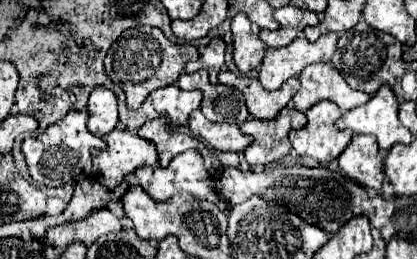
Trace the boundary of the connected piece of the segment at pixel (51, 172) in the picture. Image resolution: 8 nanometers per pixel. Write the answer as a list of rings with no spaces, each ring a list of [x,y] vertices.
[[[70,111],[64,119],[60,119],[54,125],[50,125],[44,133],[24,139],[22,153],[26,157],[26,165],[28,165],[30,177],[38,185],[60,187],[60,185],[66,185],[66,183],[76,183],[78,179],[90,175],[94,143],[104,143],[104,141],[94,137],[88,131],[86,123],[88,123],[88,113]]]

